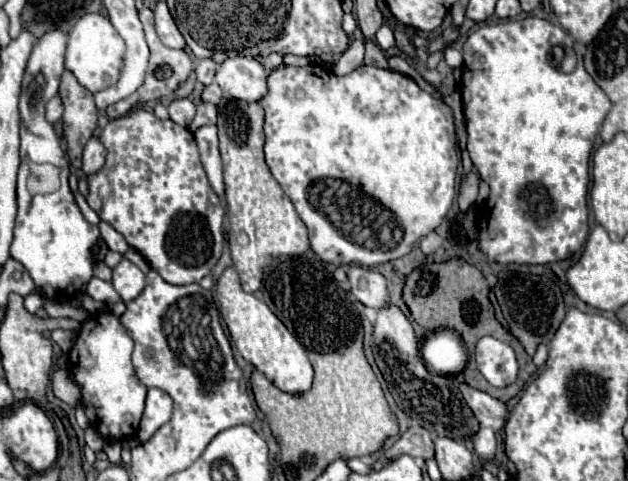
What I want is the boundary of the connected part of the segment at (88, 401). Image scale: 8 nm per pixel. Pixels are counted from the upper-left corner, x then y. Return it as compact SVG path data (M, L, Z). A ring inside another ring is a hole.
M109 312L85 320L77 334L75 346L69 352L67 370L73 374L81 388L81 406L85 408L89 422L105 438L119 440L135 434L143 416L147 388L139 382L135 374L135 368L131 364L131 352L133 340L127 336L117 316Z

